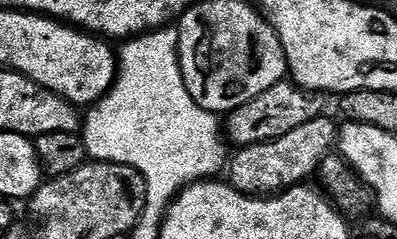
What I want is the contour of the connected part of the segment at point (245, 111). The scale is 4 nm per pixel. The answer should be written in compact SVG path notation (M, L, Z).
M282 82L271 86L271 90L263 90L263 94L251 98L251 102L228 113L228 143L237 148L246 148L255 146L259 142L271 142L275 138L283 138L283 134L291 134L291 130L296 130L297 127L326 115L325 100L324 95L314 94L296 82Z

